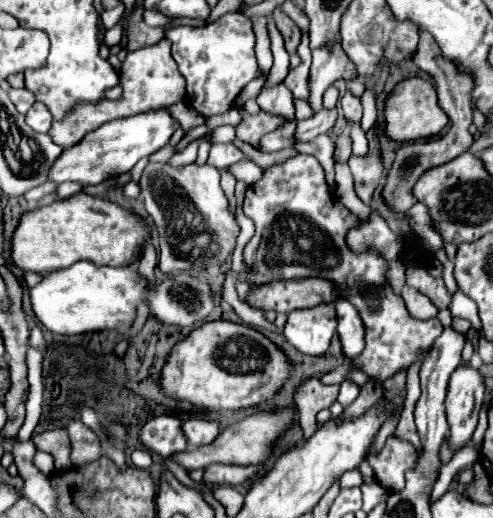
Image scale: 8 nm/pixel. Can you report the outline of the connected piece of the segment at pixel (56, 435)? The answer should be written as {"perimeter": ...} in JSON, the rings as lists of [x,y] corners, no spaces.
{"perimeter":[[[50,430],[50,432],[40,432],[32,434],[30,440],[38,450],[44,450],[56,458],[56,468],[72,468],[70,464],[70,444],[68,436],[62,430]]]}

